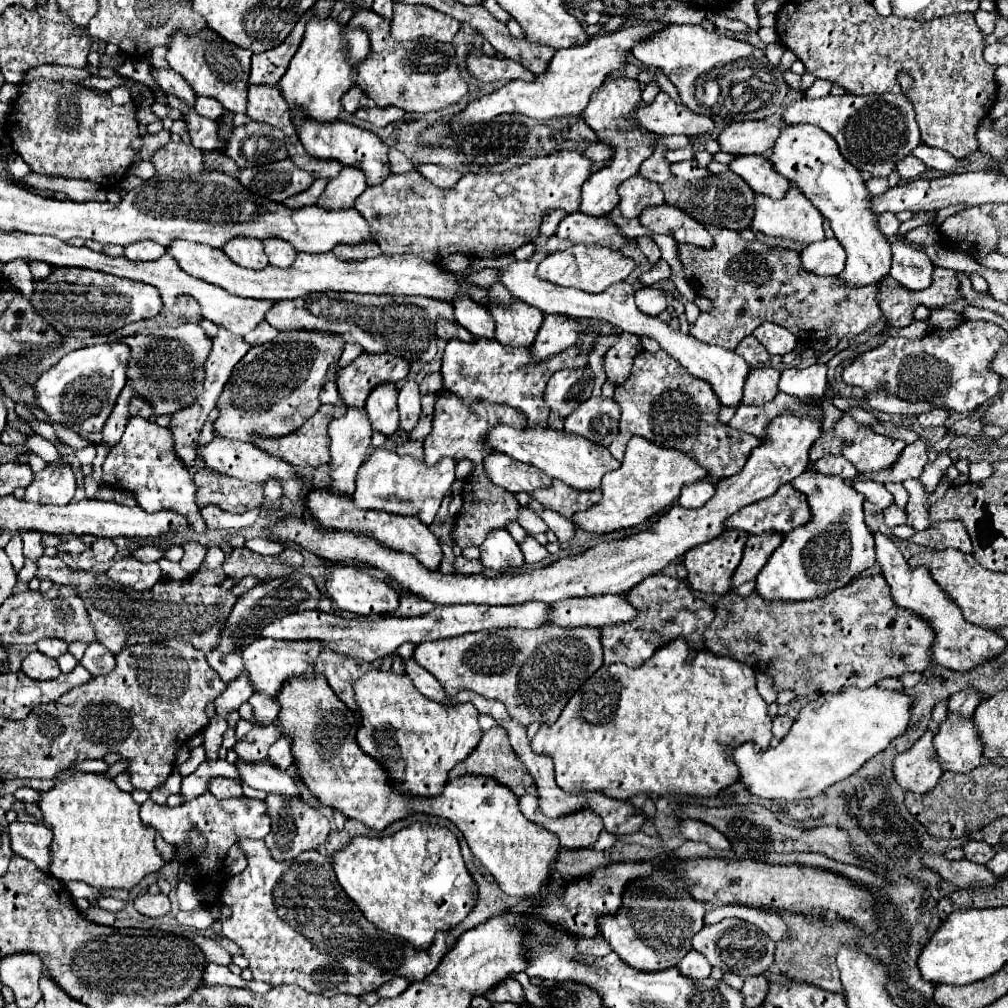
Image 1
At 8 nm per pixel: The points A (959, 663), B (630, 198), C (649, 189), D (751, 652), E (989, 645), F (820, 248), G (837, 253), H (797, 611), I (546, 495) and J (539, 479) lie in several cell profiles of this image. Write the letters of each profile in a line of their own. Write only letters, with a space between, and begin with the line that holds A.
A E
B C
D H
F G
I
J

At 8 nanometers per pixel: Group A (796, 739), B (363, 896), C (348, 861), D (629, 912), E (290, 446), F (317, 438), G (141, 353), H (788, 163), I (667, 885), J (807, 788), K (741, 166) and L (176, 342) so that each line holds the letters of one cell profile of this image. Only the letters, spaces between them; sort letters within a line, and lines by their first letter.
A J
B C
D I
E F
G L
H
K

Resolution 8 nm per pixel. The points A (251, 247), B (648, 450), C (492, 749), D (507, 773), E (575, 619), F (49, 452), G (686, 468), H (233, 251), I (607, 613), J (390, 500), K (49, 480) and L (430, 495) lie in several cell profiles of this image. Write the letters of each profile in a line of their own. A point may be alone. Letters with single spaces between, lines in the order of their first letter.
A H
B G
C D
E I
F
J L
K

